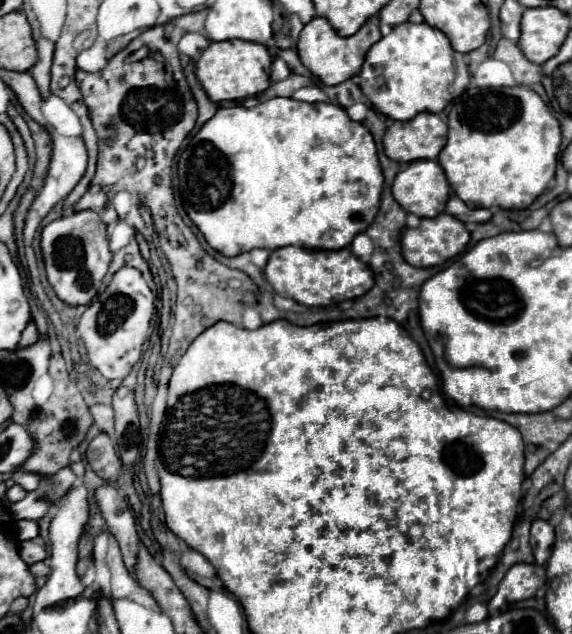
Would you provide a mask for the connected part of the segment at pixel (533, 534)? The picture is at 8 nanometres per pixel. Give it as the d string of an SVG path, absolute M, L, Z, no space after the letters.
M534 520L530 528L530 546L534 550L536 564L544 564L552 554L554 544L554 528L546 520Z

